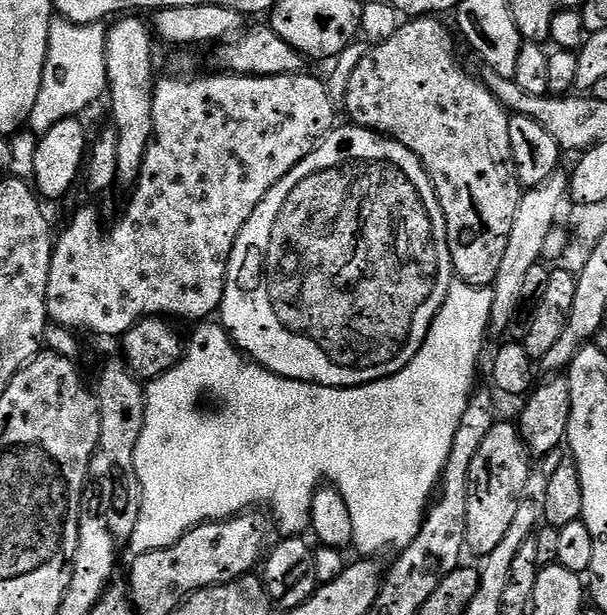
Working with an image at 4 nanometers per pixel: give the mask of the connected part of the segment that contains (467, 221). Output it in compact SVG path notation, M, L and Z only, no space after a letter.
M411 18L403 22L396 37L373 44L348 81L344 110L350 114L353 126L367 127L387 139L395 139L421 161L444 213L454 275L473 287L493 288L496 273L500 273L500 261L504 261L504 249L508 249L516 205L520 205L524 190L512 161L512 141L508 137L511 116L481 78L473 79L462 68L454 48L455 32L451 28L450 32L438 19L441 18Z

